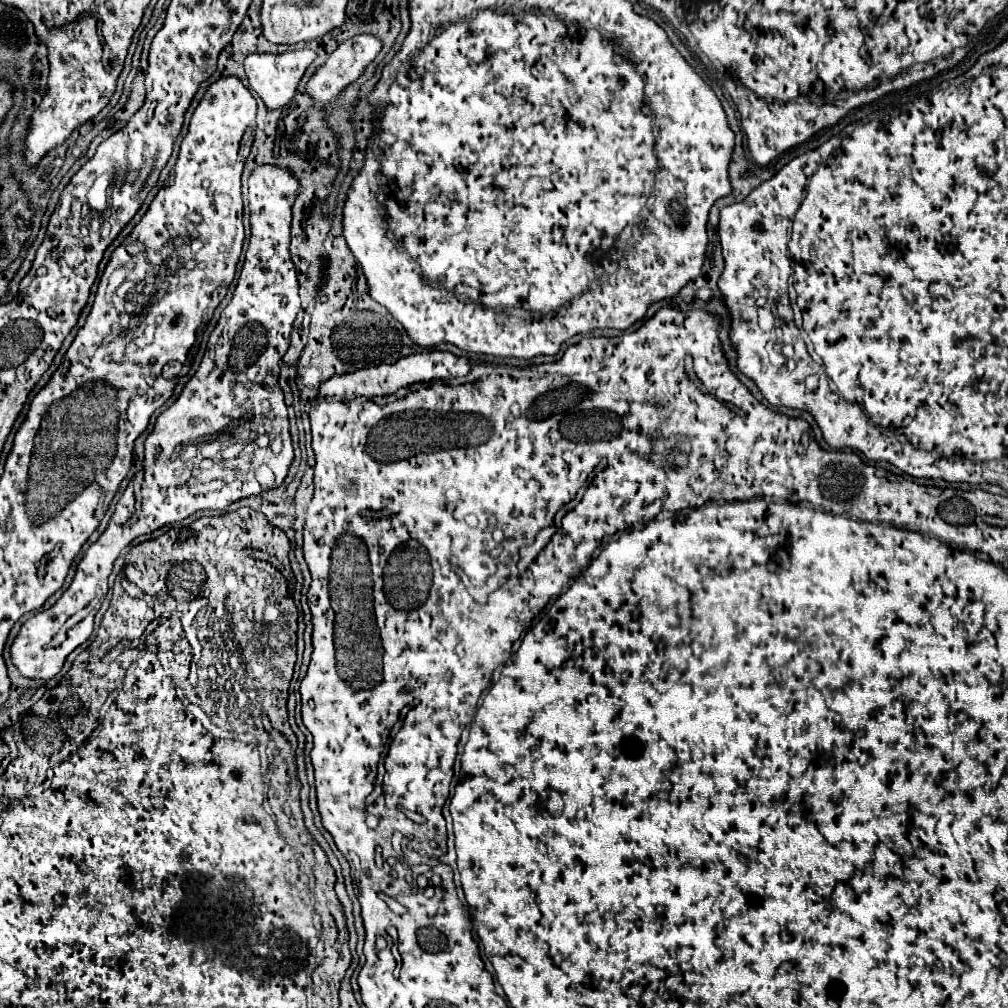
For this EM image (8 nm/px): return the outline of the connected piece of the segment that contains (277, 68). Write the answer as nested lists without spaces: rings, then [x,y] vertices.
[[[295,48],[283,54],[269,54],[269,52],[267,54],[249,54],[245,58],[245,72],[247,72],[251,88],[263,98],[265,106],[269,110],[275,110],[275,108],[283,108],[291,100],[301,76],[307,70],[307,64],[311,64],[313,58],[315,58],[315,52],[309,48]]]

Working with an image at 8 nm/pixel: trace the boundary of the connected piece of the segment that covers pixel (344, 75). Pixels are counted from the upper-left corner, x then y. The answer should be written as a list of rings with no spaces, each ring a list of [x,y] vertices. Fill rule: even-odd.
[[[359,34],[359,36],[353,36],[345,42],[341,42],[339,48],[333,54],[329,54],[327,62],[323,66],[319,66],[315,70],[315,74],[311,76],[311,80],[307,82],[307,86],[305,86],[307,96],[319,106],[329,104],[331,100],[337,98],[337,94],[345,86],[349,86],[363,74],[363,70],[369,66],[369,62],[373,62],[373,58],[379,54],[379,50],[381,50],[381,40],[375,36],[369,36],[369,34]]]

